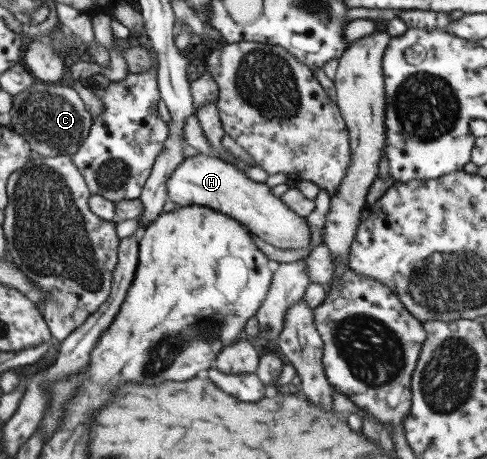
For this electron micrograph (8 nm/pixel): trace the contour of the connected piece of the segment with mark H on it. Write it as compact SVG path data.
M201 153L188 156L174 169L166 186L169 199L178 206L210 207L240 221L251 233L260 236L270 245L280 249L300 249L310 244L312 232L306 218L289 209L272 193L268 185L246 177L242 170L230 162Z

